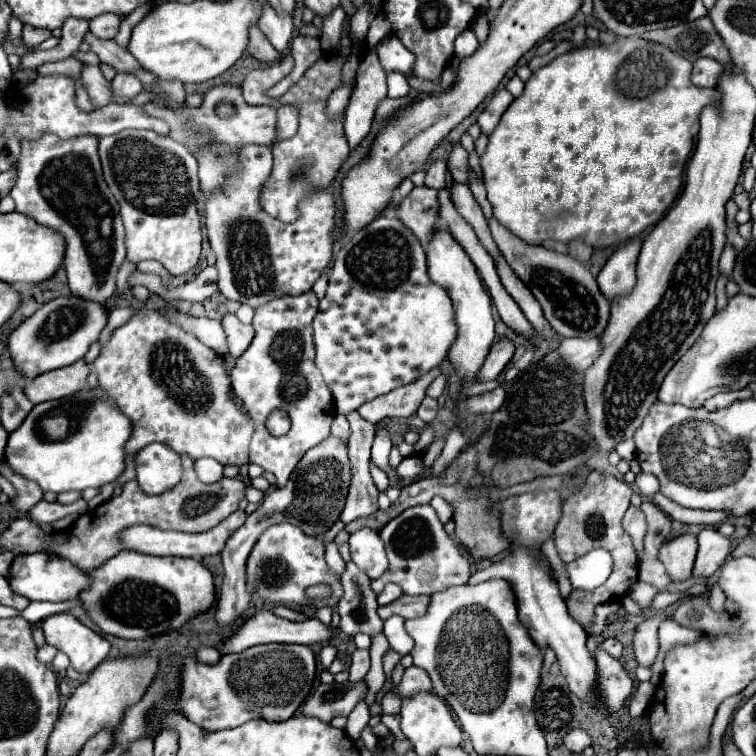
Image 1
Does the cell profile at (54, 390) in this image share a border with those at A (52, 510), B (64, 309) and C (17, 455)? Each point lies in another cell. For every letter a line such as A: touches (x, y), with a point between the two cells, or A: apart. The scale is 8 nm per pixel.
A: apart
B: touches (54, 369)
C: touches (61, 398)

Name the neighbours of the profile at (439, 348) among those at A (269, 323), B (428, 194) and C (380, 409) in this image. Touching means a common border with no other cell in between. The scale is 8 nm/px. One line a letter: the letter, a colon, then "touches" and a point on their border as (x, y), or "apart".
A: touches (315, 358)
B: touches (411, 231)
C: touches (398, 386)

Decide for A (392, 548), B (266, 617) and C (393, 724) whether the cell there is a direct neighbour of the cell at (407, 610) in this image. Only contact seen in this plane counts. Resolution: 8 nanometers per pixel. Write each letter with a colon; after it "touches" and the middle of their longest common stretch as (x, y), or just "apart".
A: touches (417, 594)
B: apart
C: apart

